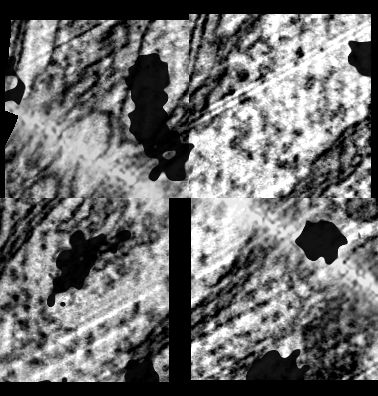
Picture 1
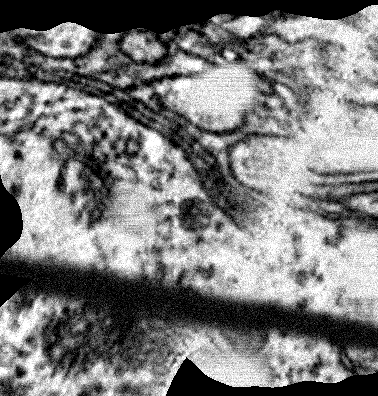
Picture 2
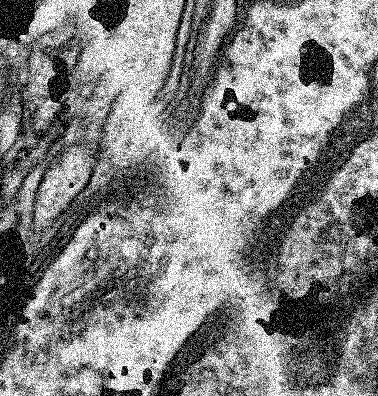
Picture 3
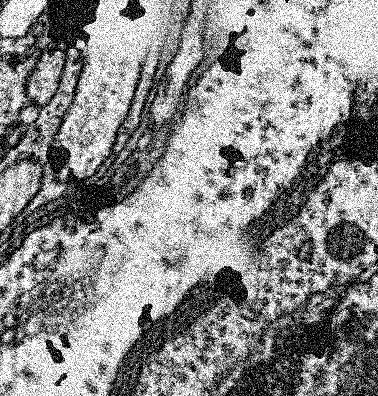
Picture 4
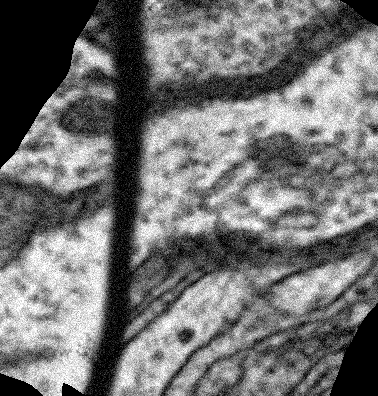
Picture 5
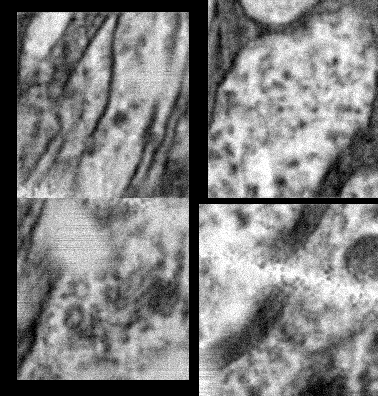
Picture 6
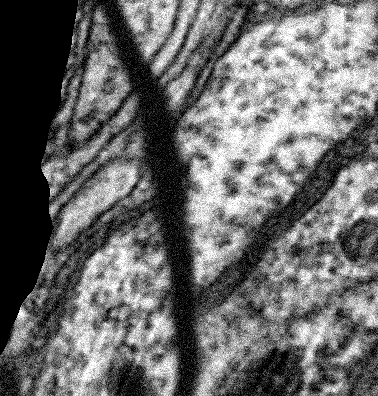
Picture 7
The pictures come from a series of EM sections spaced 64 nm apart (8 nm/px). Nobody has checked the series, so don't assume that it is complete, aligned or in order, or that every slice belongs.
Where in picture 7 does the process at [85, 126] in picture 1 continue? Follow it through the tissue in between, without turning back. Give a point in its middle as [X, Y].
[114, 183]

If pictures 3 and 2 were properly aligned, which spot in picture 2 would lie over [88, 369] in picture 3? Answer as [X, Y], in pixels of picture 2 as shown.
[18, 165]

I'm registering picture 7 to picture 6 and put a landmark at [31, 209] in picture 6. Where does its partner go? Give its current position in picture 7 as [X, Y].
[66, 188]

